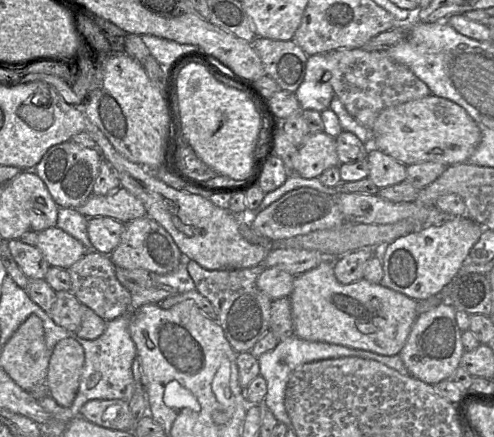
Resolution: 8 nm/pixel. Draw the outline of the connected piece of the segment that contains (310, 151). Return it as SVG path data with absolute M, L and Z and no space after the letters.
M324 131L309 133L304 138L302 144L298 146L296 170L290 173L295 173L303 178L318 178L326 169L339 166L339 164L335 137L330 136Z

